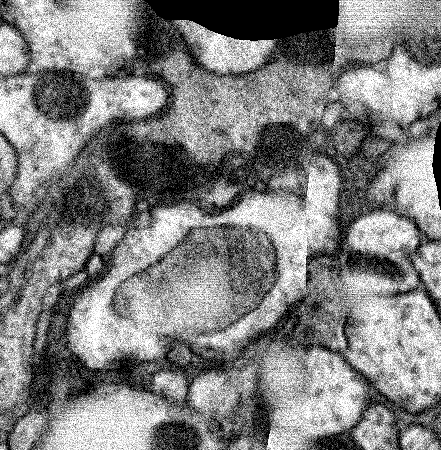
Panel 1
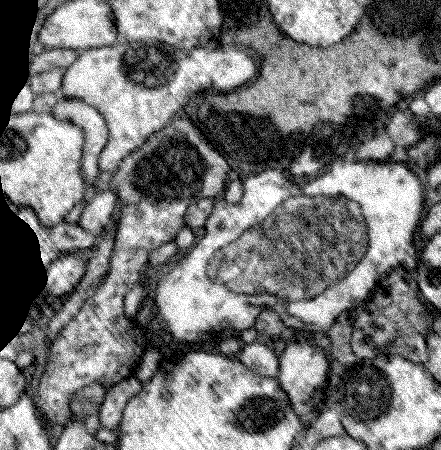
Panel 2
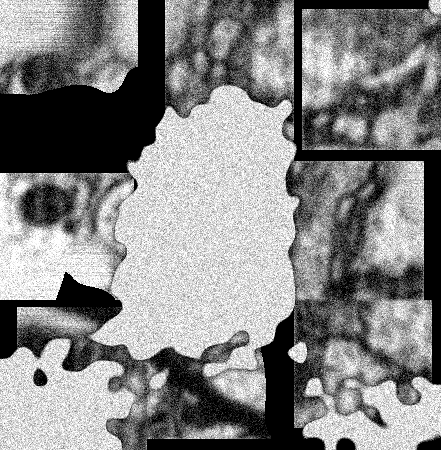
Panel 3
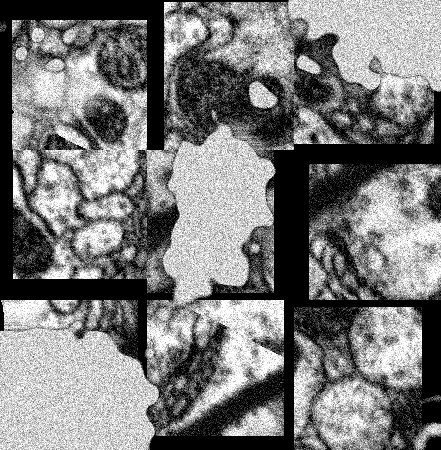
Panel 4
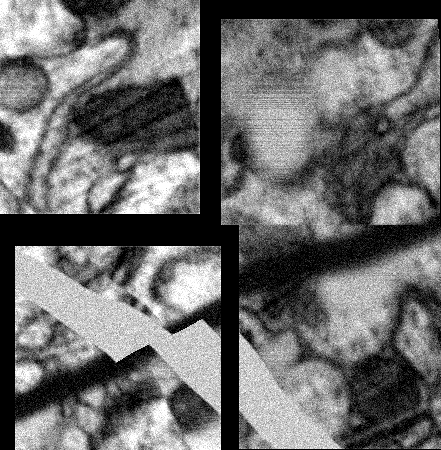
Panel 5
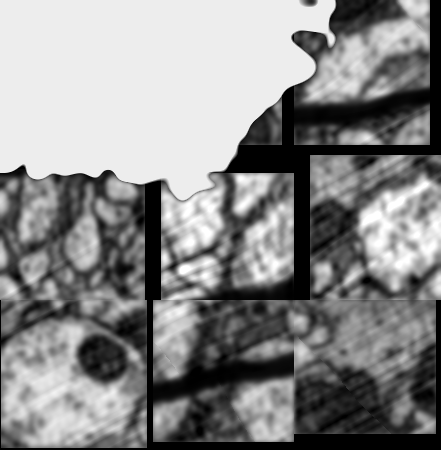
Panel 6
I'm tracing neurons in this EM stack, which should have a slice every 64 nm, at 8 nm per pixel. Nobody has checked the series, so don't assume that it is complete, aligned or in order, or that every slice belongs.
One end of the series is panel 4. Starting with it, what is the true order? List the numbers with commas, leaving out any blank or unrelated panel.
4, 6, 5, 3, 1, 2

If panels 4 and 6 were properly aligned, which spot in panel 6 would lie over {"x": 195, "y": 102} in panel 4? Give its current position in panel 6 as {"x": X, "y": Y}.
{"x": 309, "y": 419}

